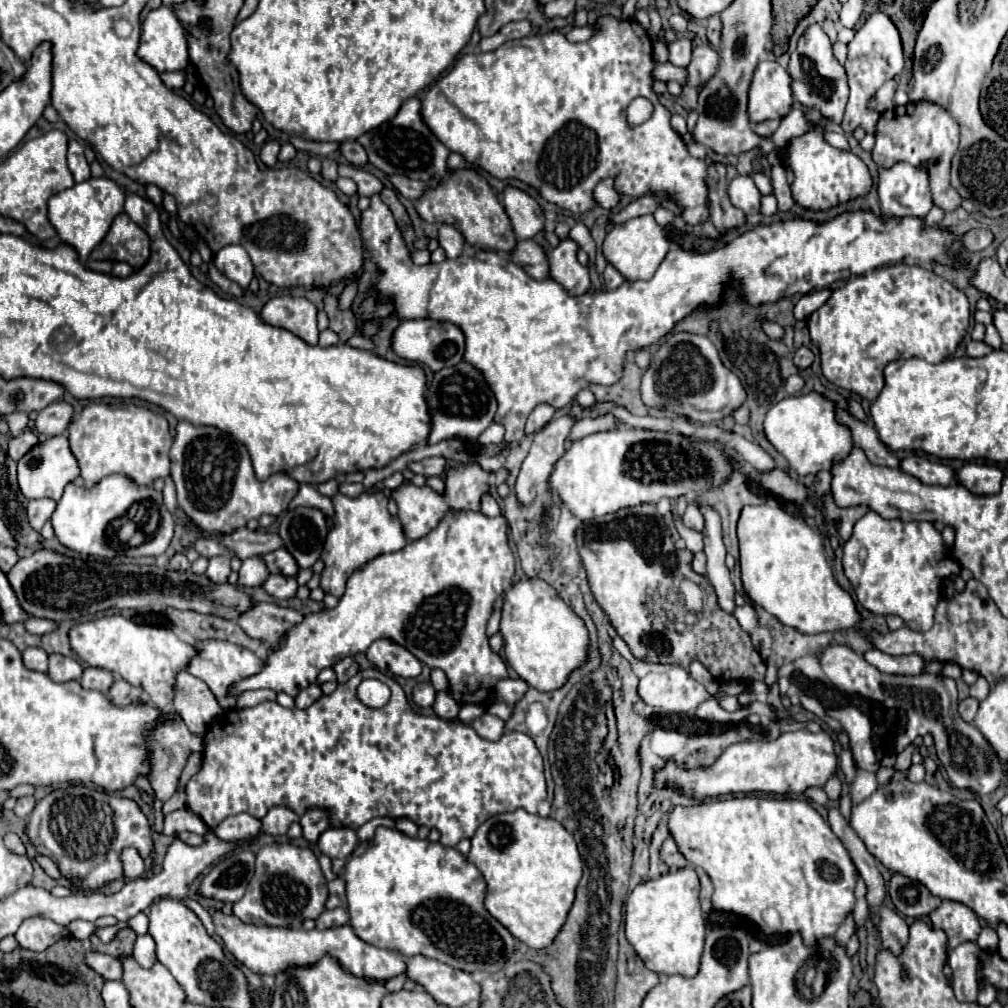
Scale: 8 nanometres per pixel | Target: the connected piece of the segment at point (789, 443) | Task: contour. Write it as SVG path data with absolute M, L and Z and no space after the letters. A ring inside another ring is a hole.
M810 392L800 396L788 396L774 404L764 418L766 440L780 452L790 468L798 476L818 474L820 470L830 470L836 462L842 462L853 448L852 436L846 426L840 426L834 418L834 404L824 396Z

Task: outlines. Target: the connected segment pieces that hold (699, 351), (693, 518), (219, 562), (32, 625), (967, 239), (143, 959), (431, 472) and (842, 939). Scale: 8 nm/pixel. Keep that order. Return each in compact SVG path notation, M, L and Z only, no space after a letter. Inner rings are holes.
M676 332L660 344L642 374L640 392L646 406L668 408L700 424L710 424L732 414L746 398L738 376L722 364L712 340L690 332Z
M688 504L686 506L682 522L684 522L684 526L688 526L692 530L698 530L698 532L702 532L702 528L704 528L704 518L702 518L702 514L700 514L696 504Z
M226 554L210 558L210 566L206 570L206 576L216 584L224 584L230 576L230 558Z
M28 618L28 620L24 620L24 628L30 634L46 634L46 632L52 632L56 628L56 624L52 620L44 620L44 618Z
M974 228L974 230L968 230L960 244L962 244L962 252L980 252L984 250L988 244L992 244L992 232L986 230L986 228Z
M142 934L142 936L136 938L136 946L134 946L134 954L132 956L138 960L140 966L144 966L144 968L152 966L156 962L156 954L154 952L156 952L156 944L154 944L150 934Z
M424 458L420 462L410 462L408 468L414 474L422 474L422 476L440 476L446 468L446 460L444 458Z
M848 916L848 918L842 922L842 926L838 928L836 936L834 936L834 938L836 938L836 944L838 944L838 946L846 946L852 934L854 934L854 920L852 920L852 916Z

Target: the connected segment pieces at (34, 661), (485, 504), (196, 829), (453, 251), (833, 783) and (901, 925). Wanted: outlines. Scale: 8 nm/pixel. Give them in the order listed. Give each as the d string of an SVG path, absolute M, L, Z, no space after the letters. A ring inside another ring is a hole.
M26 648L22 652L22 662L28 670L36 670L36 672L48 670L48 654L42 648Z
M490 494L482 496L482 510L480 512L486 516L500 516L500 506L494 500L494 496L490 496Z
M180 808L178 812L172 812L164 820L164 834L178 834L178 832L194 832L194 834L206 834L206 824L190 812L188 808Z
M442 224L440 232L438 232L438 242L444 248L448 258L456 258L462 254L464 248L464 236L450 224Z
M838 776L830 778L828 784L824 784L824 792L828 794L830 800L838 800L840 794L842 794L842 782L840 782L840 778Z
M880 908L880 940L886 950L900 956L904 944L908 942L908 924L890 908Z

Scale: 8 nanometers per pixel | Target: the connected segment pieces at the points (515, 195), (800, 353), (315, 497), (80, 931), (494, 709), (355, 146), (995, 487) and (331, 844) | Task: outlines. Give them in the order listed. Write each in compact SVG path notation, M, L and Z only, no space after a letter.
M518 188L504 190L504 208L518 240L534 238L544 228L544 214L538 202Z
M806 346L798 348L798 350L796 350L796 354L794 354L794 364L796 364L800 370L808 368L808 366L812 364L812 360L814 360L814 354L812 354L812 350L810 350L810 348L806 348Z
M300 484L300 490L298 490L298 494L292 498L292 502L290 502L290 510L292 508L298 508L298 506L314 506L314 508L320 508L326 516L332 516L332 512L334 512L334 504L332 504L332 500L328 498L328 496L322 496L314 486L310 486L310 484Z
M72 920L72 922L68 924L68 930L70 930L70 934L72 934L74 938L84 940L84 938L92 936L96 928L94 928L92 922L86 922L86 920Z
M498 702L498 704L488 706L488 712L490 712L490 714L494 714L494 716L498 716L498 718L502 718L502 720L508 720L508 718L512 716L514 708L510 708L506 702Z
M352 140L350 142L344 142L342 148L340 148L340 152L354 166L364 166L368 162L368 156L366 156L364 148L358 142L352 142Z
M968 462L958 472L958 478L972 494L996 494L996 492L1000 492L1004 474L998 466Z
M328 828L318 838L318 848L330 858L348 858L358 844L358 836L352 828Z

